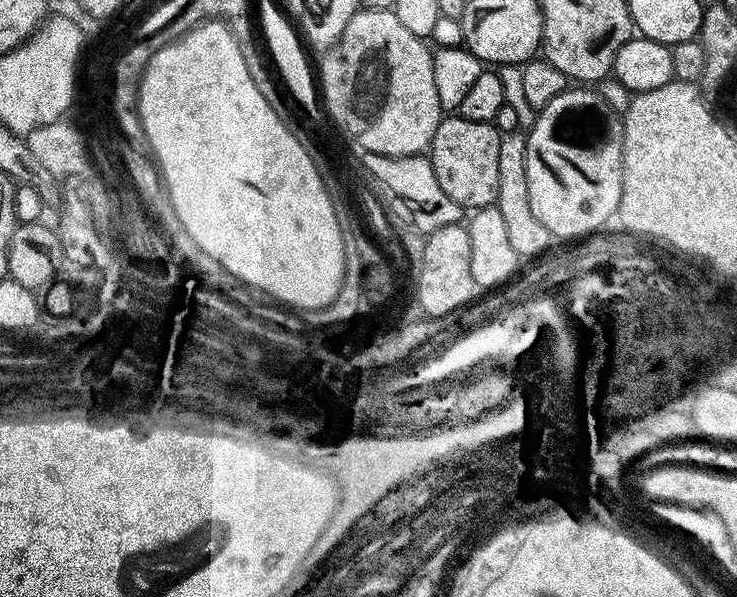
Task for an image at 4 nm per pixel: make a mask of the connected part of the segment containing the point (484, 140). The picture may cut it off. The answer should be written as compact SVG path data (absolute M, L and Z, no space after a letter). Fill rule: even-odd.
M448 114L434 130L430 159L434 178L453 202L465 210L493 207L499 198L499 146L501 130L492 122L474 122L459 114Z

